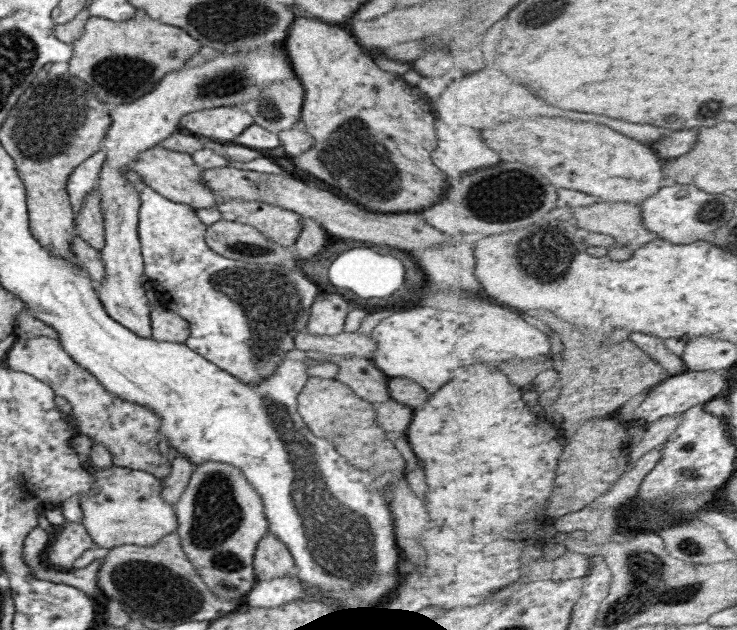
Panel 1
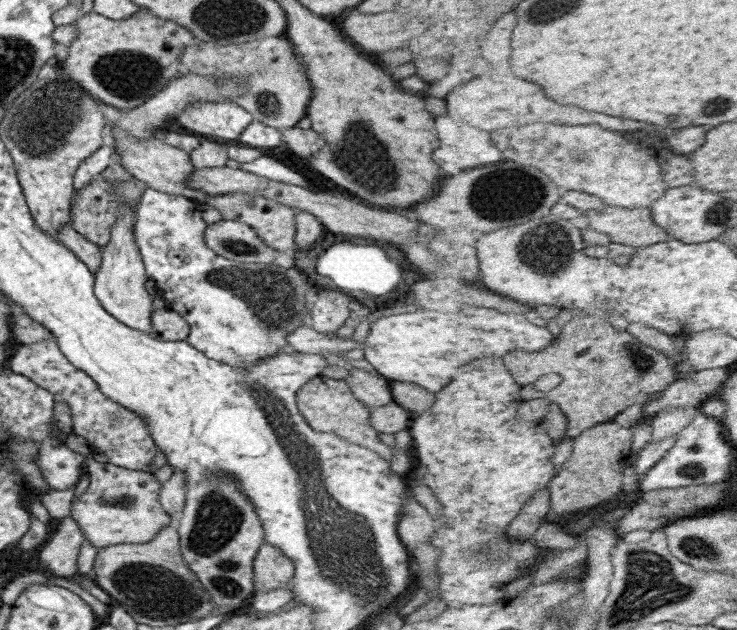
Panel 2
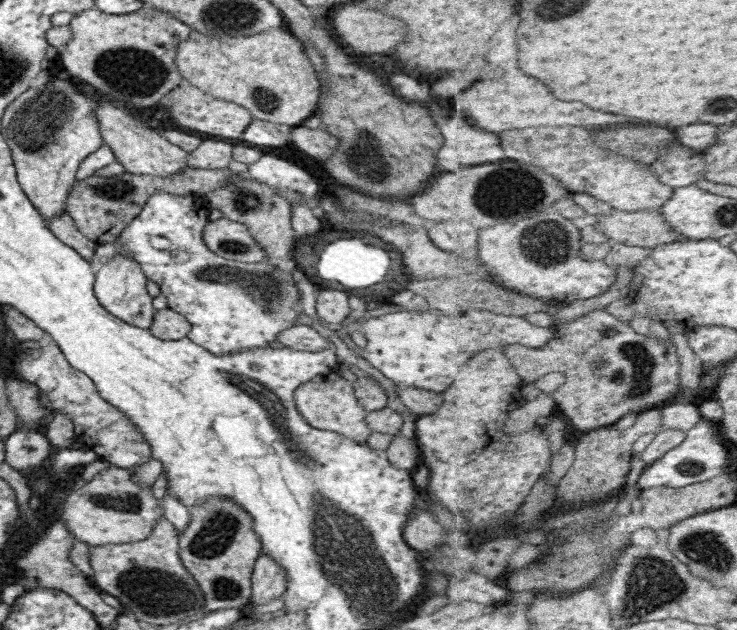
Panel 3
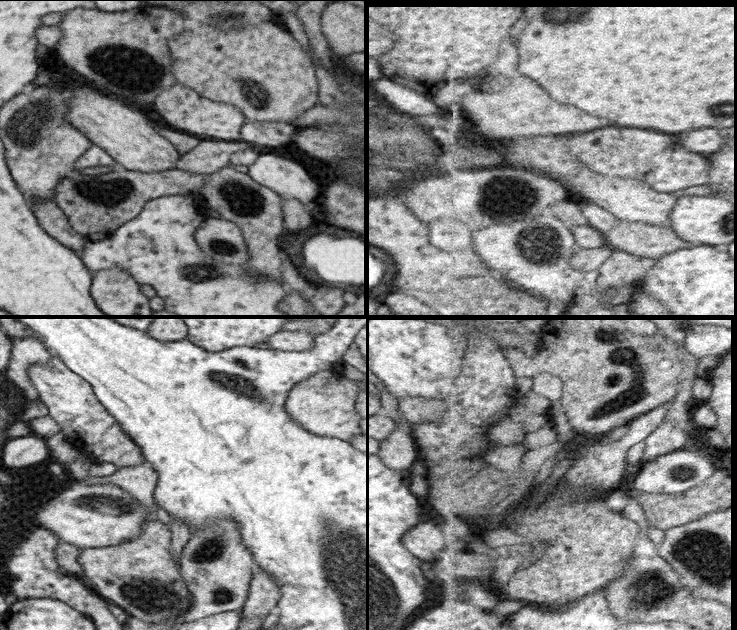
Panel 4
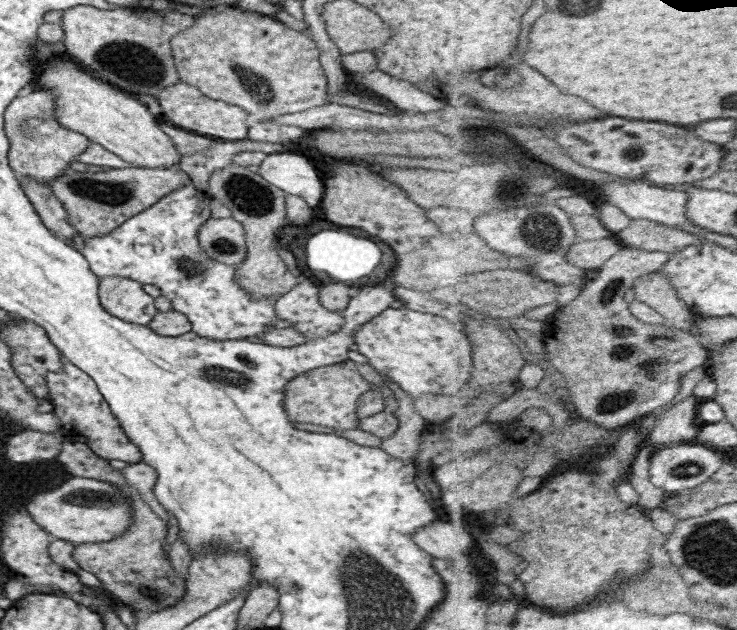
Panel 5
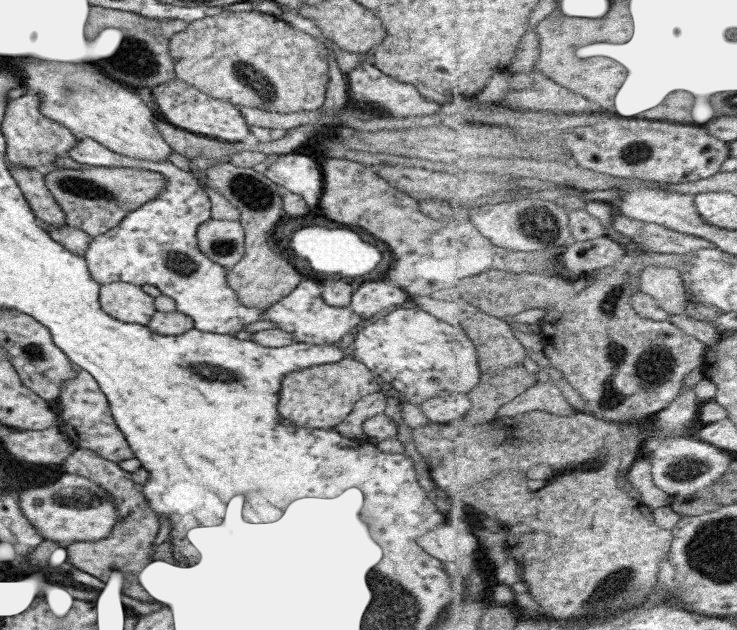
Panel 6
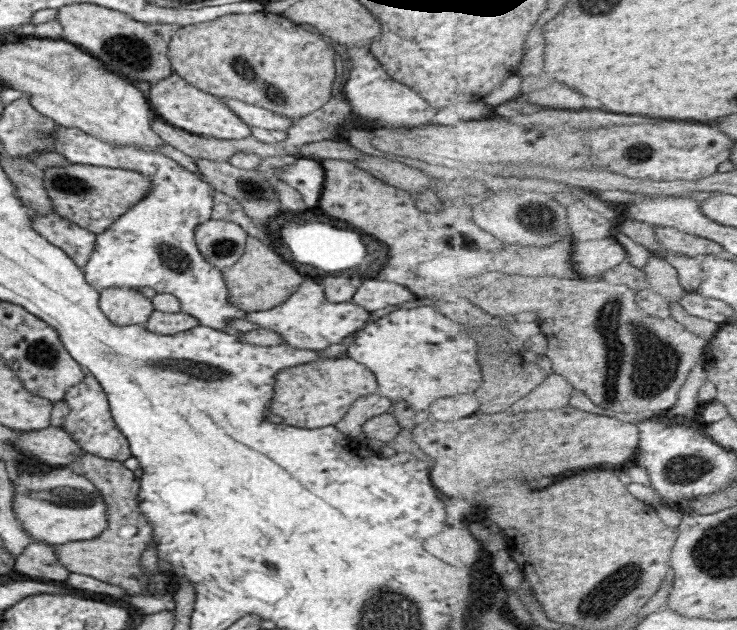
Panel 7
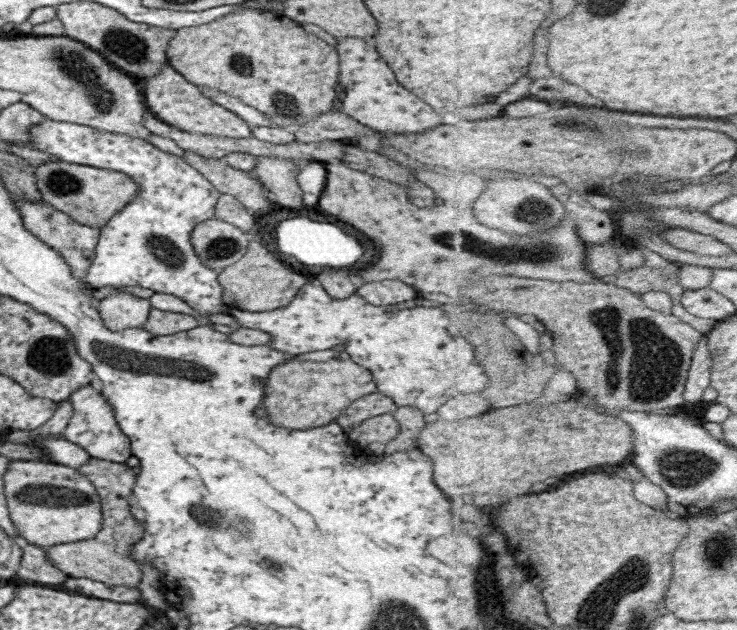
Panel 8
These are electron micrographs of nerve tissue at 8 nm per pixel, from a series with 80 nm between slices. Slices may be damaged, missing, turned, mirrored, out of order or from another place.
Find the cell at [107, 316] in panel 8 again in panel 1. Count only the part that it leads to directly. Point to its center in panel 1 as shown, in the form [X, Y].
[230, 79]

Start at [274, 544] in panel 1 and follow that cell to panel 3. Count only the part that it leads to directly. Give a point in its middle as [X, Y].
[268, 582]

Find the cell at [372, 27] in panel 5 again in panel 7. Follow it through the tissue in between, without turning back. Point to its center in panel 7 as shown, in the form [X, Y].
[336, 13]

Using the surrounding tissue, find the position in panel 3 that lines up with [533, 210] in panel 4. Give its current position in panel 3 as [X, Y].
[537, 203]

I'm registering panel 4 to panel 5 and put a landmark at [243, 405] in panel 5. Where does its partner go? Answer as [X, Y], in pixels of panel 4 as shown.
[240, 409]

